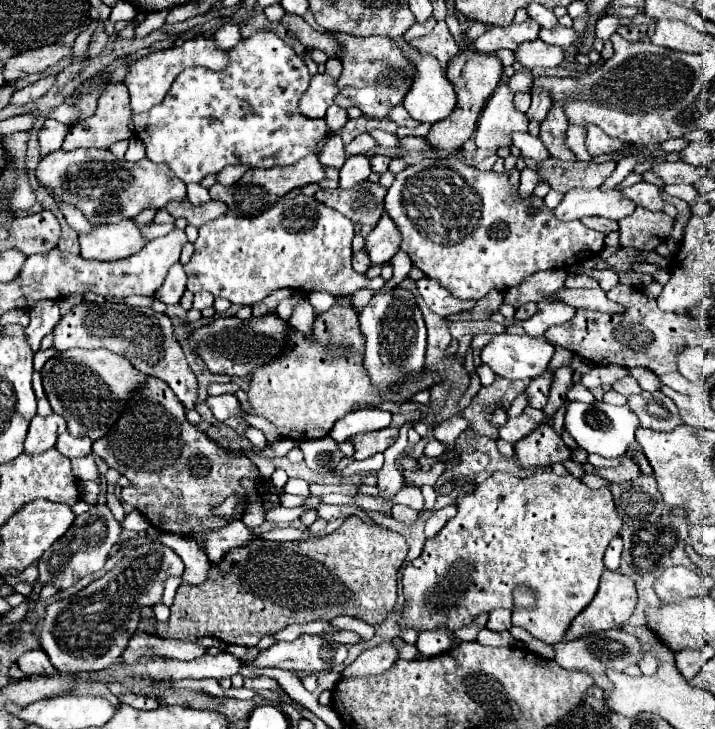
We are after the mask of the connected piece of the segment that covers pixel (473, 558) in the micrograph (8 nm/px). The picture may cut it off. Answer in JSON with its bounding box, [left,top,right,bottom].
[400,472,622,644]

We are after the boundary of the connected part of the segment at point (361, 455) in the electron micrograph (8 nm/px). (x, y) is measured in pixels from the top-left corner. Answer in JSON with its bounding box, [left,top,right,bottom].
[352,428,398,460]

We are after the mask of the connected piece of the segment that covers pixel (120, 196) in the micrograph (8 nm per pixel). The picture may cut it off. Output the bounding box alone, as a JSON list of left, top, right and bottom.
[36,148,186,224]

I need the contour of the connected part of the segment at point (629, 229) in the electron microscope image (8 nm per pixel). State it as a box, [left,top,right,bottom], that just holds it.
[620,206,674,250]

